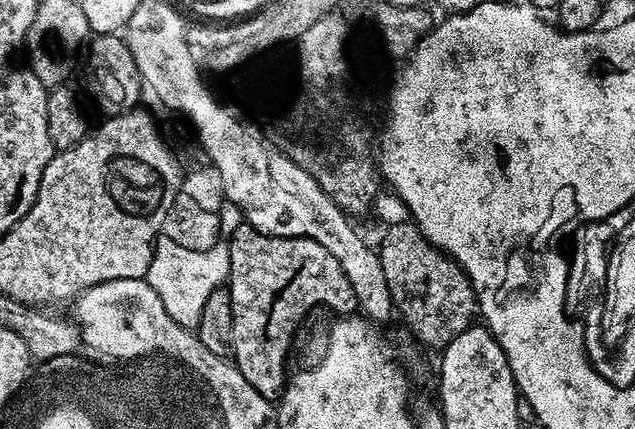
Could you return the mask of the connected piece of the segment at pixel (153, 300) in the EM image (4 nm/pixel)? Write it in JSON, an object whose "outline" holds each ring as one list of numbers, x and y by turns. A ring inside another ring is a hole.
{"outline":[[120,278,97,284,78,293,72,307,75,316,73,319,80,329,85,347,87,344,106,356,115,356,118,360,132,360,131,362,139,358,153,357,153,352,159,352,162,356,178,356,180,363,187,364,200,379,206,380,206,388,211,397,218,395,218,384,224,368,228,368,230,372,238,369,233,359,225,360,212,354,201,342,197,331,177,324,168,314,168,310,164,310,160,294,152,290,145,278]]}

